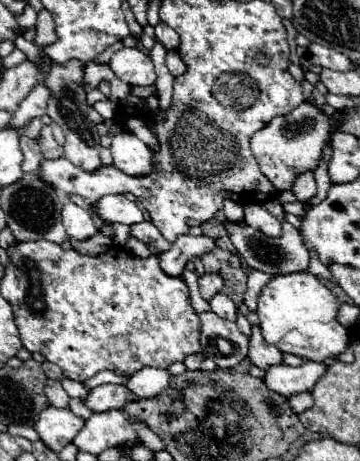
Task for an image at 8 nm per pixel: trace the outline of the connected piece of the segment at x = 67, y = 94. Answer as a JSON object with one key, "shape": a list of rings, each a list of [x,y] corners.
{"shape":[[[67,61],[65,65],[57,65],[57,63],[51,63],[51,69],[49,73],[45,75],[45,81],[43,85],[51,91],[51,97],[49,97],[49,107],[47,107],[47,115],[61,125],[63,133],[65,133],[65,157],[85,169],[85,171],[95,171],[101,161],[99,161],[99,133],[97,133],[97,127],[87,119],[87,113],[89,113],[89,105],[85,101],[85,87],[83,87],[83,69],[85,69],[85,63],[83,61]]]}

